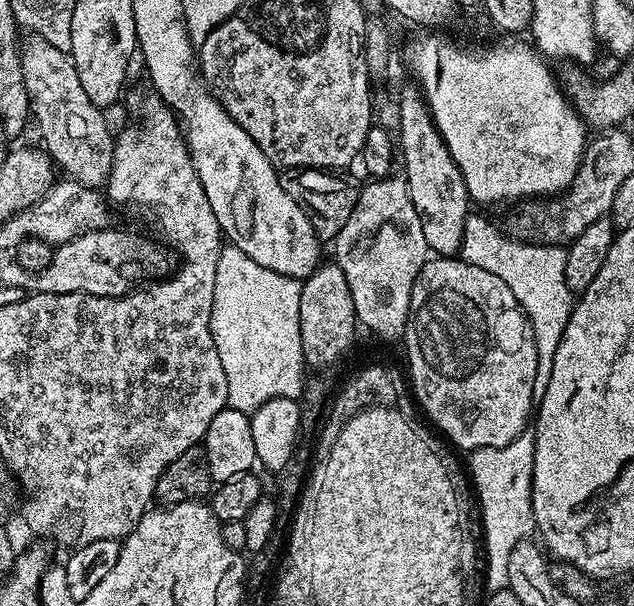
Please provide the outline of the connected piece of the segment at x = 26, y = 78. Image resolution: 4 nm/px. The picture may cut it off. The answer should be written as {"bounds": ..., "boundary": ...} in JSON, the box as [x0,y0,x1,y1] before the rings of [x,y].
{"bounds":[20,35,115,188],"boundary":[[[34,35],[29,39],[27,44],[21,46],[20,62],[23,69],[23,82],[26,83],[29,112],[35,125],[36,123],[38,125],[45,152],[62,171],[64,169],[67,172],[65,174],[71,180],[76,180],[88,188],[101,188],[111,176],[115,145],[115,136],[111,133],[104,117],[105,112],[87,98],[69,52],[53,47],[42,37]]]}

